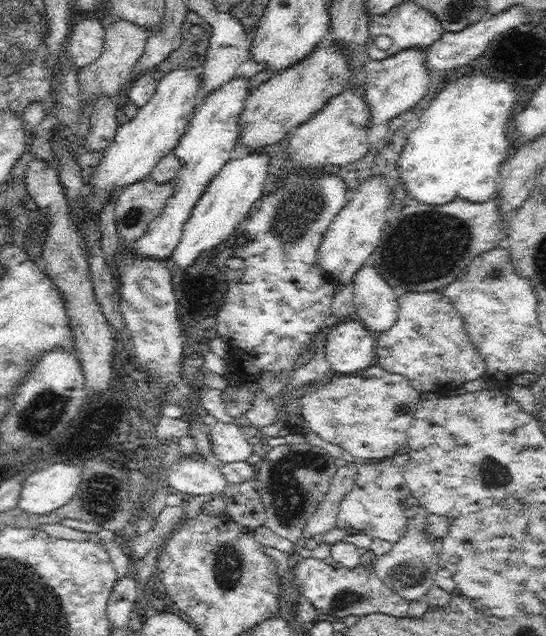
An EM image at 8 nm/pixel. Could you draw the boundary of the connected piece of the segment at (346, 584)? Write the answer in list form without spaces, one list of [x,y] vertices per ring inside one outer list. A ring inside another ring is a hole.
[[[308,557],[296,558],[292,571],[295,575],[294,583],[298,587],[301,597],[310,600],[318,613],[342,619],[348,615],[361,617],[371,613],[388,614],[399,618],[420,617],[427,613],[430,607],[425,598],[408,601],[400,597],[376,576],[373,564],[368,563],[368,565],[367,568],[359,565],[354,569],[344,566],[334,568],[324,560]]]

